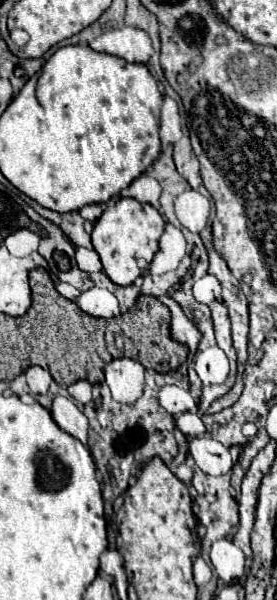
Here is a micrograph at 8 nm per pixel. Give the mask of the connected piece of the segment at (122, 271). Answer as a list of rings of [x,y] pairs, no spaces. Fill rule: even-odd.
[[[125,197],[125,199],[119,199],[115,205],[107,207],[103,215],[95,221],[95,227],[91,233],[93,247],[101,257],[105,275],[115,285],[121,285],[121,287],[131,285],[143,273],[137,261],[145,259],[147,263],[151,263],[153,255],[159,249],[159,237],[163,235],[163,229],[165,229],[163,217],[149,203],[139,203],[131,197]]]

